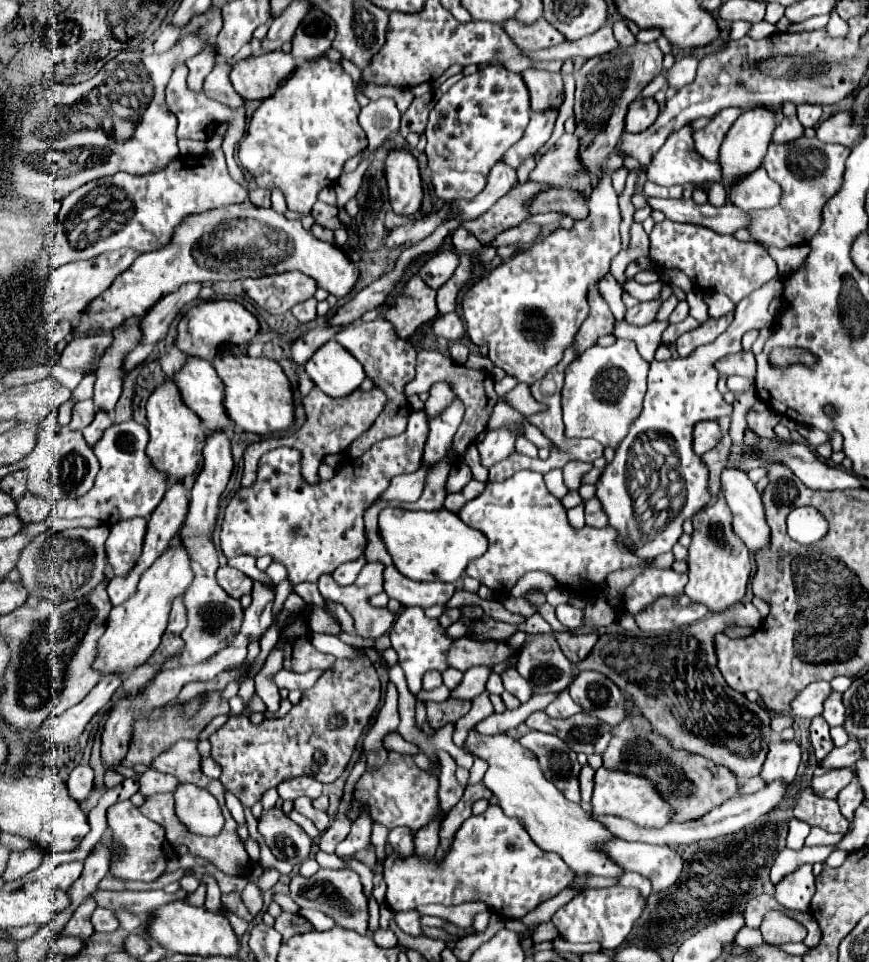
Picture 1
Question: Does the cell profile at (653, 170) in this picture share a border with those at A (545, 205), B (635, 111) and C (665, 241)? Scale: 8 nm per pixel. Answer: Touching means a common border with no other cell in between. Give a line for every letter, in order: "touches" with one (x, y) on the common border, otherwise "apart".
A: apart
B: apart
C: apart

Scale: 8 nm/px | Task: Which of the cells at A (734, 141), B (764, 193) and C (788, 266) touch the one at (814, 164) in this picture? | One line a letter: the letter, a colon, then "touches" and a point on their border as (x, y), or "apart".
A: touches (766, 152)
B: touches (780, 188)
C: touches (786, 246)

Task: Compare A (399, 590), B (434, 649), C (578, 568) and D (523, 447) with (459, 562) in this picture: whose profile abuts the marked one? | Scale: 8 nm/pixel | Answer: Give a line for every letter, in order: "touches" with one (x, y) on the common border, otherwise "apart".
A: touches (419, 580)
B: apart
C: touches (478, 530)
D: apart

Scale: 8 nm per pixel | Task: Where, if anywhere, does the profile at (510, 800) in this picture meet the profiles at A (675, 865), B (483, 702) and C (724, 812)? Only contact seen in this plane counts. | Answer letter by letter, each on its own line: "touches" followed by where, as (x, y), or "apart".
A: touches (613, 861)
B: touches (466, 735)
C: touches (604, 826)

